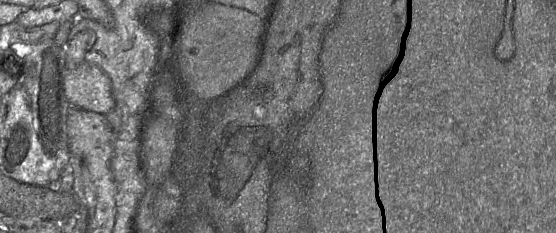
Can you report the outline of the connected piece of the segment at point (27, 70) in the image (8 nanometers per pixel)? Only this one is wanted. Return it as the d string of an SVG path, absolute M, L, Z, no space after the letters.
M72 29L70 31L70 34L68 36L68 39L65 43L65 45L58 45L54 42L54 40L46 40L44 42L41 42L39 44L36 44L35 46L32 46L32 52L30 53L30 55L26 56L24 58L24 75L23 75L23 85L25 86L25 89L27 91L27 94L29 96L29 105L31 107L32 110L32 114L33 114L33 118L34 118L34 127L37 131L38 137L43 145L43 147L45 148L46 152L55 160L56 163L56 167L59 173L59 177L56 181L53 181L51 184L49 184L47 187L54 190L54 191L58 191L58 192L71 192L73 189L73 181L74 181L74 176L73 176L73 172L72 172L72 168L70 166L70 160L72 157L75 158L79 158L77 156L74 156L68 147L68 132L67 132L67 117L68 117L68 112L69 112L69 108L70 108L70 104L66 98L65 95L65 90L64 90L64 76L65 76L65 68L68 67L70 69L75 68L77 65L83 63L85 61L85 55L87 54L87 52L92 48L94 42L95 42L95 33L93 31L90 30L84 30L81 31L77 34L72 33Z

